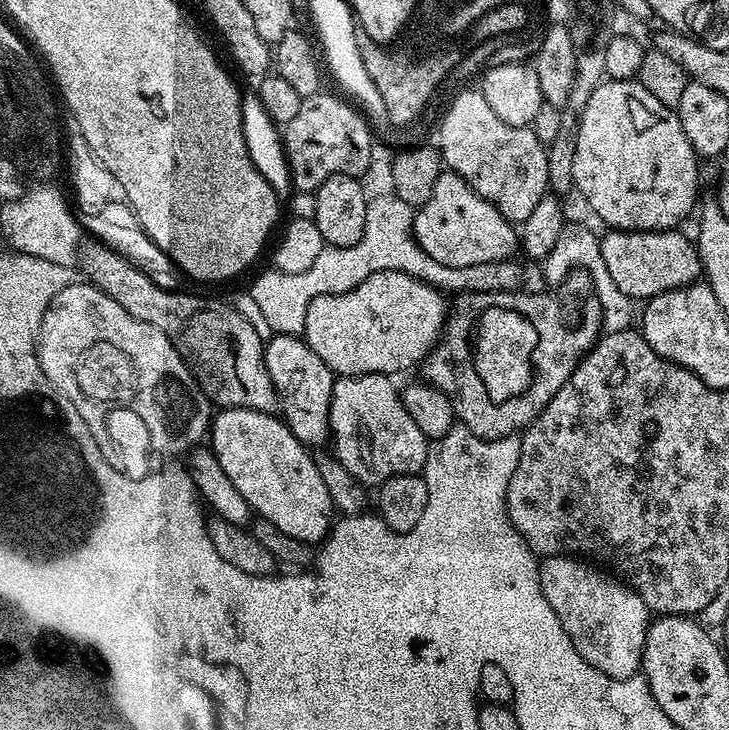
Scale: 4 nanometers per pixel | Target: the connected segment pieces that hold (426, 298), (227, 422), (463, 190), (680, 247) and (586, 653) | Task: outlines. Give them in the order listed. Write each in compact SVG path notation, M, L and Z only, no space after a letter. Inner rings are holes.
M405 272L370 274L370 278L354 286L354 290L314 298L306 310L302 339L337 377L404 372L415 364L417 367L441 339L446 323L444 298L446 296L441 289Z
M225 408L217 411L212 417L210 425L210 451L216 456L218 462L222 466L222 470L226 472L226 477L234 482L234 486L246 502L249 503L251 511L255 513L261 520L268 520L274 526L278 526L278 530L282 530L282 534L290 534L290 538L298 538L302 543L309 546L316 546L321 543L329 535L330 529L334 523L334 509L332 507L332 499L330 493L326 490L326 486L322 483L322 474L318 474L318 466L312 460L312 452L302 442L298 442L298 438L294 438L294 434L288 429L288 425L284 423L279 415L270 413L260 413L258 410L244 408Z
M447 170L441 171L438 182L434 182L430 198L415 209L412 236L434 262L442 262L442 266L451 268L506 260L518 248L518 232L512 221L483 200L458 173Z
M608 230L605 233L600 236L602 262L606 262L606 270L610 270L610 278L614 278L614 286L618 286L622 294L633 298L651 298L675 288L684 288L687 284L695 284L701 279L700 251L691 239L683 236L683 231Z
M546 556L539 561L539 565L542 594L546 594L546 602L550 602L558 622L562 622L562 630L566 630L566 634L573 640L578 654L582 654L590 666L602 670L602 674L615 680L637 675L644 662L644 643L650 623L648 607L640 595L607 571L574 556Z

